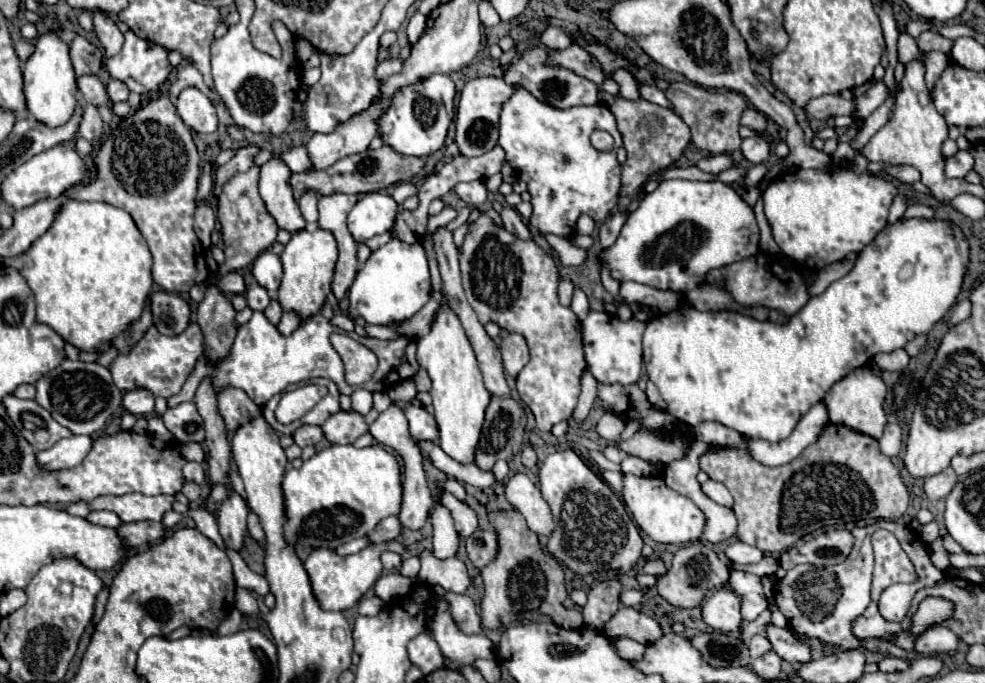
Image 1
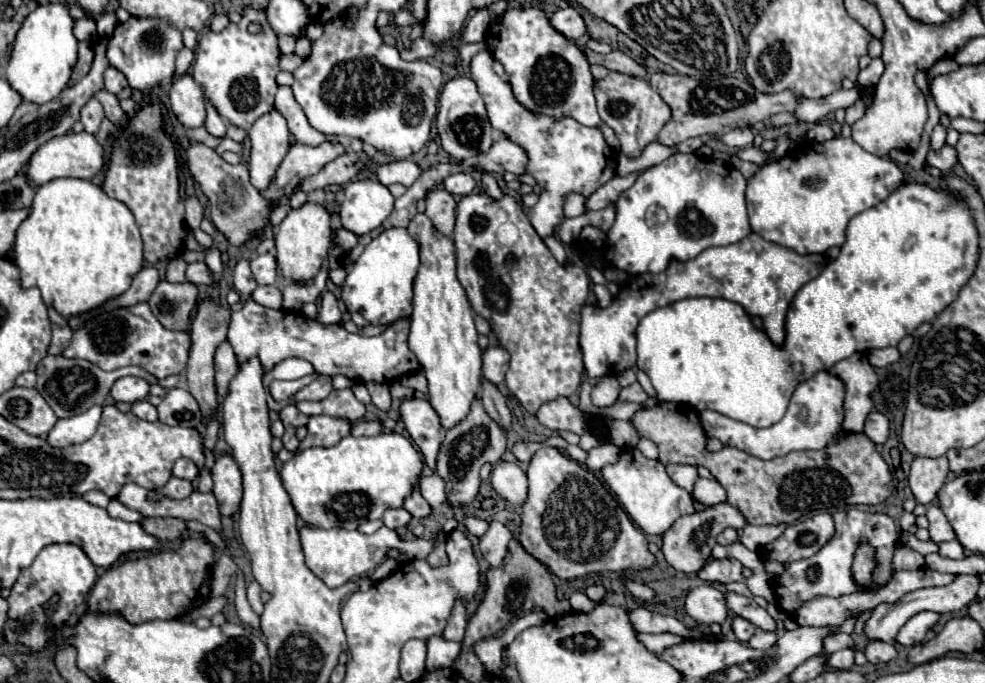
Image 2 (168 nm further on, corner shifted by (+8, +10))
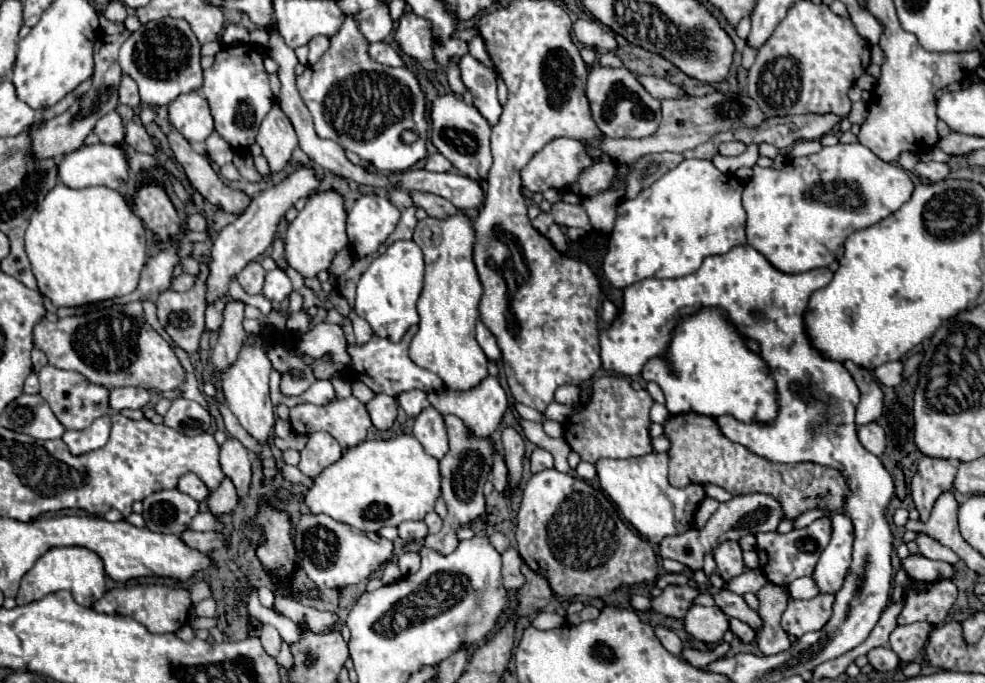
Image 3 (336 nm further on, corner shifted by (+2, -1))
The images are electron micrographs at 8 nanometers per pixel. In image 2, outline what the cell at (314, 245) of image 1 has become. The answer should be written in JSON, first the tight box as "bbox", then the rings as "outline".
{"bbox":[274,201,334,281],"outline":[[[306,201],[302,207],[290,209],[286,219],[280,223],[280,227],[274,233],[276,261],[278,261],[278,267],[282,269],[282,273],[286,277],[290,277],[292,281],[310,281],[312,277],[316,277],[318,269],[322,267],[322,263],[328,257],[328,249],[332,245],[332,235],[334,235],[332,215],[324,205]]]}

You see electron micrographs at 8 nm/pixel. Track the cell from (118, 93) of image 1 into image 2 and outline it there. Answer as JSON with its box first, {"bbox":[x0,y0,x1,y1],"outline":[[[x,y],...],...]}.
{"bbox":[104,67,128,93],"outline":[[[108,67],[104,73],[104,83],[106,83],[106,91],[110,93],[120,93],[124,87],[128,87],[128,81],[124,77],[124,73],[120,73],[116,67]]]}

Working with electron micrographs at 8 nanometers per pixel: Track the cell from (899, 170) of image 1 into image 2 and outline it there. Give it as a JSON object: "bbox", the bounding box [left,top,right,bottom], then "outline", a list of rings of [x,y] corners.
{"bbox":[930,123,946,149],"outline":[[[938,123],[938,125],[934,127],[934,131],[932,131],[932,137],[930,137],[930,147],[932,147],[932,149],[940,149],[940,147],[944,145],[944,141],[946,141],[946,127]]]}

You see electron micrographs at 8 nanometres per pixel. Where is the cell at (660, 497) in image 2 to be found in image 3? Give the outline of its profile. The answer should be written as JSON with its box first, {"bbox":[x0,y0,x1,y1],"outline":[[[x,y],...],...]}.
{"bbox":[596,454,702,544],"outline":[[[646,454],[626,460],[602,458],[596,462],[598,480],[625,520],[628,520],[648,542],[660,544],[671,535],[682,534],[694,524],[694,512],[702,502],[700,486],[674,488],[668,482],[668,454]]]}

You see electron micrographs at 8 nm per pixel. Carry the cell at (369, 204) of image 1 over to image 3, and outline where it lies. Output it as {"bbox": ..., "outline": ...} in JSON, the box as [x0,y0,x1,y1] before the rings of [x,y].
{"bbox":[348,194,400,258],"outline":[[[382,194],[360,196],[348,212],[348,238],[354,254],[364,258],[374,254],[382,242],[394,232],[400,220],[398,208]]]}

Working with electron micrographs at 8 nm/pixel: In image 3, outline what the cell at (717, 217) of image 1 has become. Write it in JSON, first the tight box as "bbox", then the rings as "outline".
{"bbox":[604,160,746,288],"outline":[[[686,160],[686,162],[680,162],[674,170],[666,172],[660,180],[656,180],[652,186],[640,190],[640,194],[632,200],[622,200],[618,204],[618,216],[616,216],[616,224],[614,224],[614,230],[610,234],[608,254],[604,256],[604,274],[606,278],[616,286],[616,288],[626,288],[634,282],[640,282],[644,278],[680,278],[680,276],[686,276],[686,274],[692,274],[700,268],[702,260],[706,256],[714,256],[714,254],[726,254],[730,252],[734,246],[742,246],[746,244],[746,210],[742,206],[742,182],[734,176],[734,174],[722,174],[710,160]]]}

